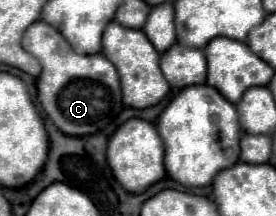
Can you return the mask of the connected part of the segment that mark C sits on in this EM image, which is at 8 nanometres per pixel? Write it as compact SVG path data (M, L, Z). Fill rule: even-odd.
M38 20L24 32L24 50L34 54L42 64L38 78L38 100L48 118L68 136L88 136L106 128L124 108L118 72L114 64L102 54L80 56L72 46L54 30L54 26Z

